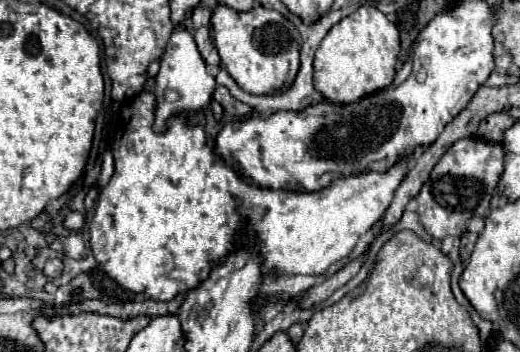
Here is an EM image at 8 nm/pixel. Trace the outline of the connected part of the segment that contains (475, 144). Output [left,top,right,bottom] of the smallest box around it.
[416,139,504,239]

